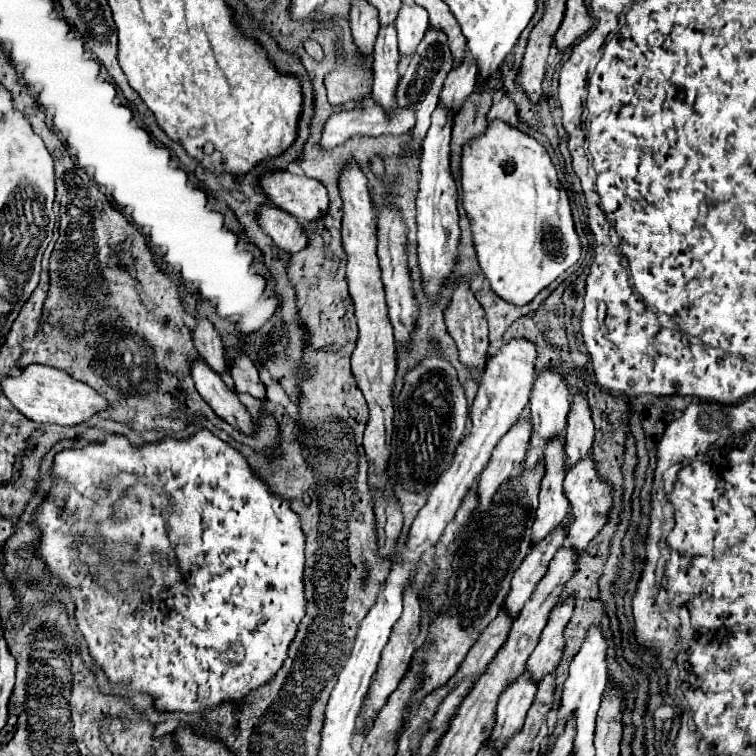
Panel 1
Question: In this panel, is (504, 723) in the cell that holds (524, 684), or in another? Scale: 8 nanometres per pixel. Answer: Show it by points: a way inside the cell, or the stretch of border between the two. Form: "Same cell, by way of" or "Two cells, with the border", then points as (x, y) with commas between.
Same cell, by way of (514, 704), (507, 723)

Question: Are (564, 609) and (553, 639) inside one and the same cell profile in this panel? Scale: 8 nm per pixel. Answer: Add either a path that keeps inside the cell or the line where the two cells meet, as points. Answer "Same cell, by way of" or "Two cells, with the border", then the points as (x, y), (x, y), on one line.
Same cell, by way of (557, 622)

